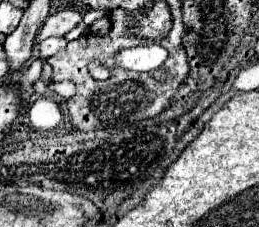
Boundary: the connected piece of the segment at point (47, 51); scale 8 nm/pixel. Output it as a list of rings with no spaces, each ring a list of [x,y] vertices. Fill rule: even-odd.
[[[49,37],[39,45],[39,58],[46,59],[63,50],[68,41],[64,37]]]

